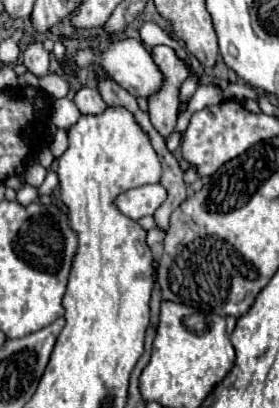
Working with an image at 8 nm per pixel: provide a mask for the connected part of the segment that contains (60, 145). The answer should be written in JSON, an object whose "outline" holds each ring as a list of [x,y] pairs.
{"outline":[[[57,129],[53,141],[49,143],[49,149],[53,151],[55,157],[61,157],[63,155],[63,151],[67,149],[67,133],[63,129]]]}

